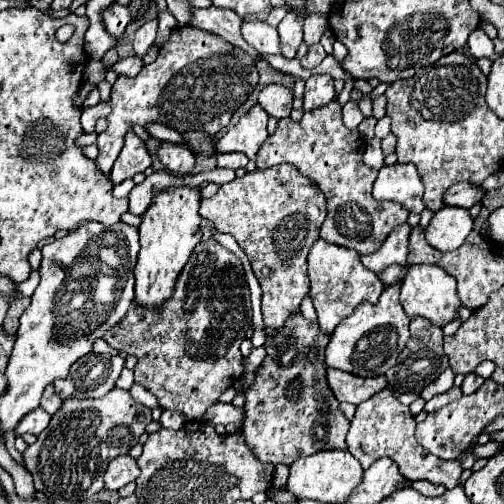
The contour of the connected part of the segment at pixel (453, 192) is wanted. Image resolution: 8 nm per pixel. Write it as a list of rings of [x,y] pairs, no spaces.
[[[455,183],[445,191],[443,201],[445,201],[445,205],[451,205],[451,207],[471,209],[475,203],[479,203],[483,199],[483,195],[485,195],[485,191],[481,187],[473,187],[469,183]]]

